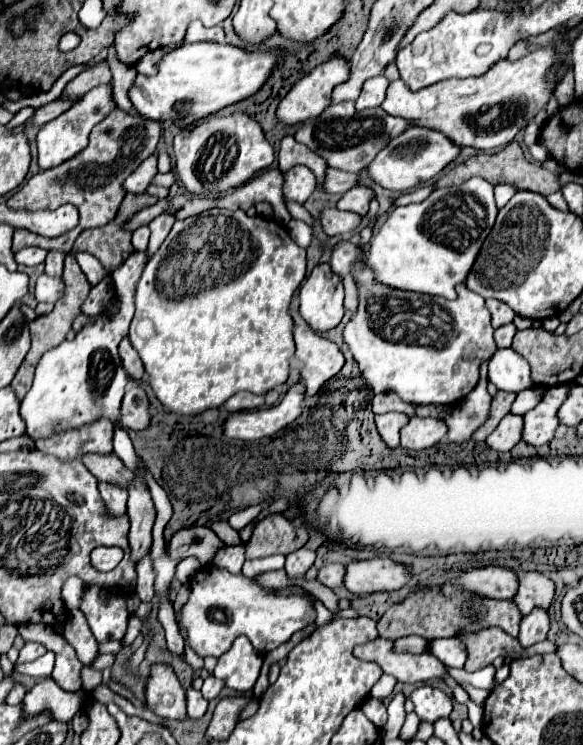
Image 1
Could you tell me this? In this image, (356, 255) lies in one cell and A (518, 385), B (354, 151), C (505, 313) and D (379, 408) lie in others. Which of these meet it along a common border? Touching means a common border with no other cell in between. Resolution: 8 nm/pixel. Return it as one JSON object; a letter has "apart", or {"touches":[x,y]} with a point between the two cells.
{"A":{"touches":[491,356]},"B":"apart","C":{"touches":[490,314]},"D":{"touches":[397,395]}}

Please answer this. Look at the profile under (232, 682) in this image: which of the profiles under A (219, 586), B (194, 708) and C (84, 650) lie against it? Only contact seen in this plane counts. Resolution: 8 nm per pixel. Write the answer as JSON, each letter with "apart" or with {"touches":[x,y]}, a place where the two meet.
{"A":{"touches":[248,640]},"B":"apart","C":"apart"}

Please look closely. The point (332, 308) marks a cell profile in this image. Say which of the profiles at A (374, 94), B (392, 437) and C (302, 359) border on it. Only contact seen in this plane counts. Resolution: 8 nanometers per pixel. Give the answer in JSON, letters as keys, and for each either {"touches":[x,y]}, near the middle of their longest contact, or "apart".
{"A":"apart","B":"apart","C":{"touches":[303,319]}}

